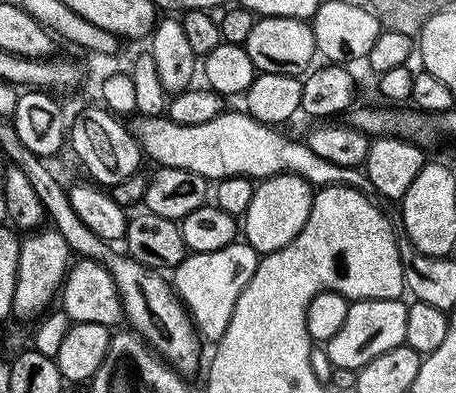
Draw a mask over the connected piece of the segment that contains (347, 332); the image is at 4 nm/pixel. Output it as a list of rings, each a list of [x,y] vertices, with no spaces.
[[[362,298],[349,303],[347,320],[343,320],[343,328],[331,336],[331,340],[324,343],[324,350],[337,370],[362,370],[375,356],[383,356],[383,352],[391,352],[391,348],[402,345],[407,332],[408,305],[404,301],[392,298],[391,300],[371,300]]]

